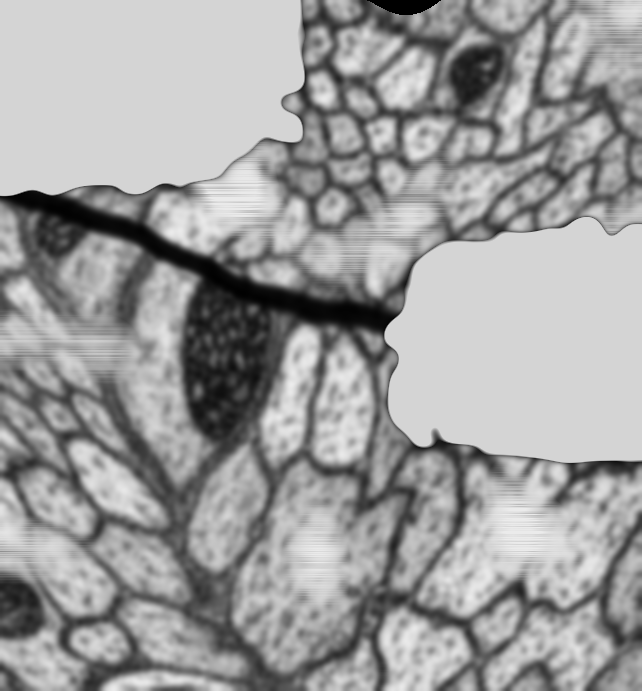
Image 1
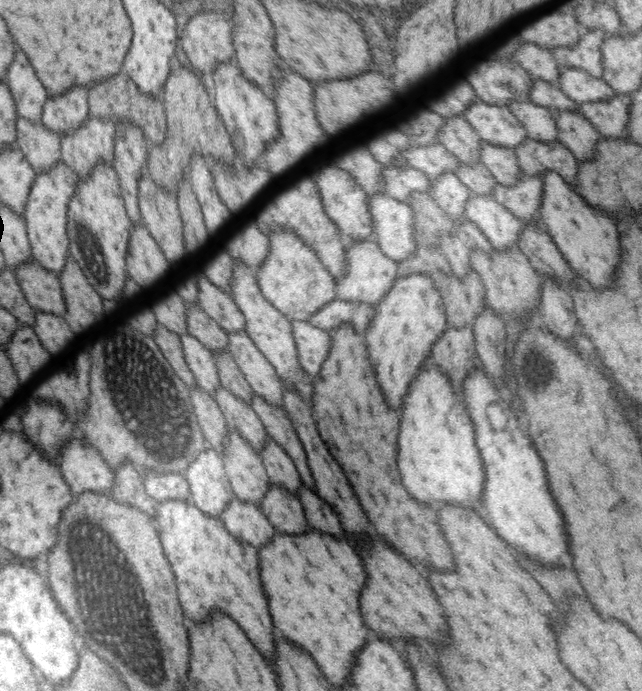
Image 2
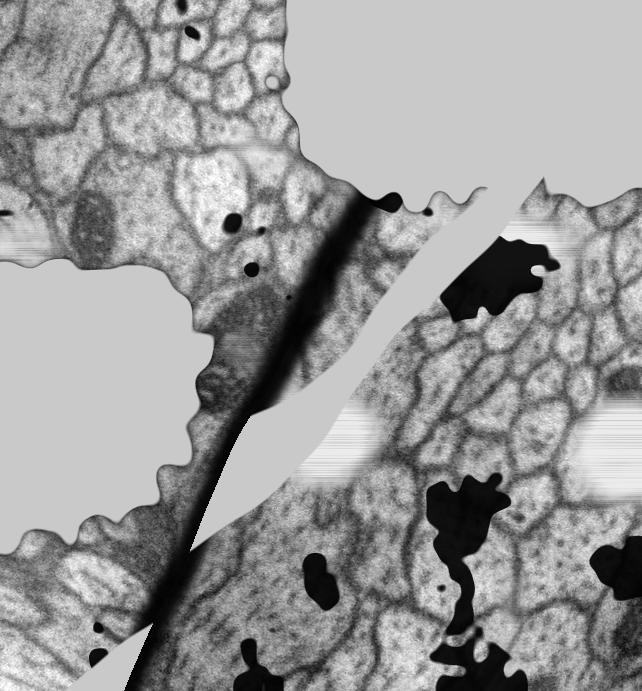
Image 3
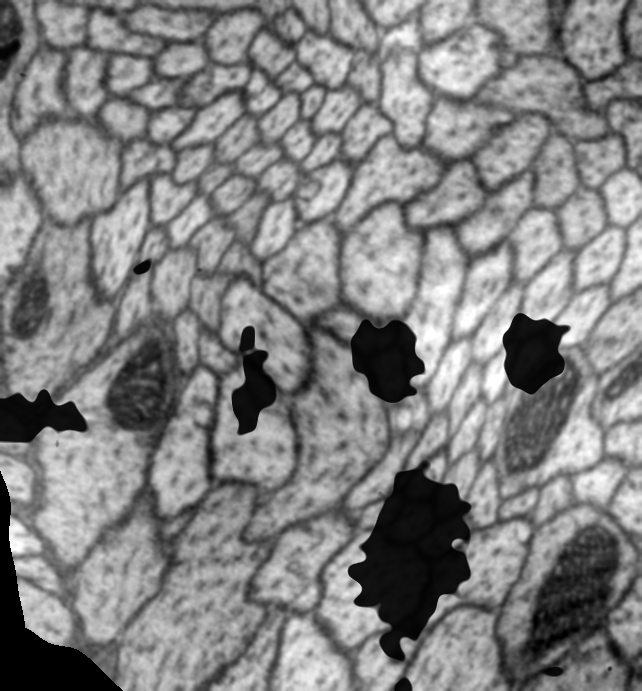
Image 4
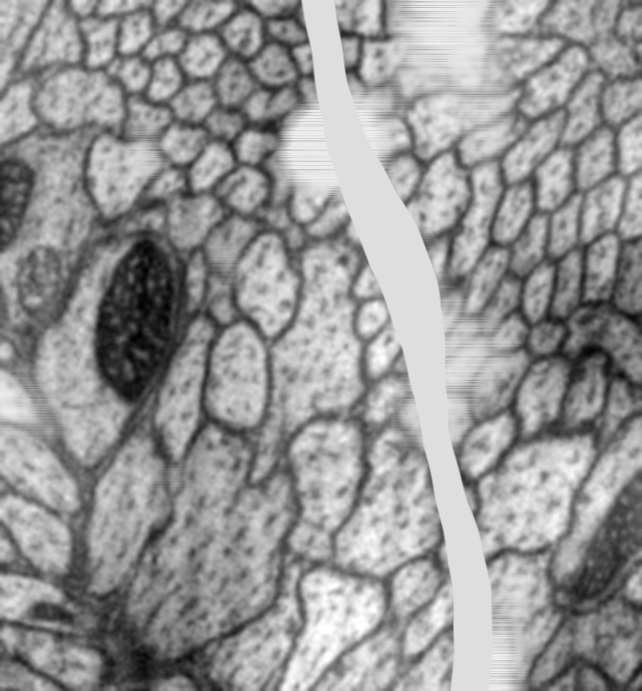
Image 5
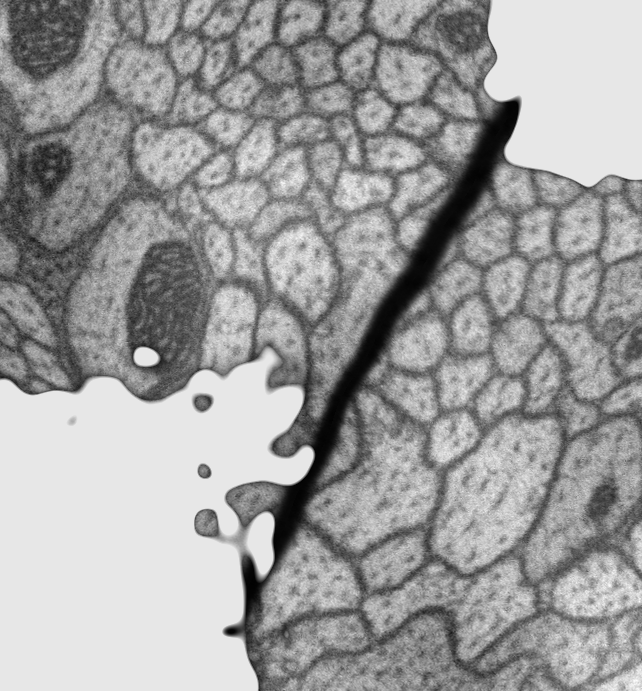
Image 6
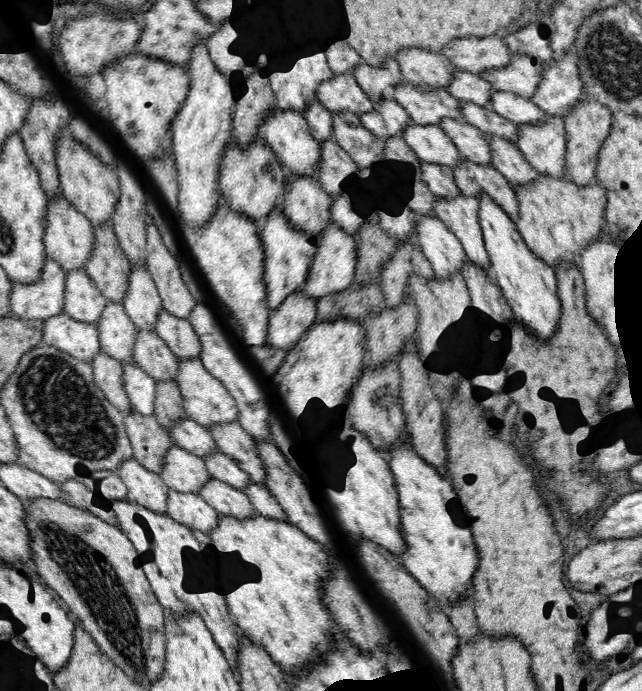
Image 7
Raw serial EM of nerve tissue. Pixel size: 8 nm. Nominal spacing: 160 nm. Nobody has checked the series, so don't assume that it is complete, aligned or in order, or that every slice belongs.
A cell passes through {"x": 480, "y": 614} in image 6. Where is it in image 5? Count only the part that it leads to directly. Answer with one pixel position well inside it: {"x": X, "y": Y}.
{"x": 517, "y": 587}

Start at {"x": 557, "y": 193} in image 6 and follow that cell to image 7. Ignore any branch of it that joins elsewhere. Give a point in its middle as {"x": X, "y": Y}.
{"x": 108, "y": 269}

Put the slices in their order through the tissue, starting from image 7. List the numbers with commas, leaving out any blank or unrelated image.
7, 2, 4, 3, 5, 1, 6

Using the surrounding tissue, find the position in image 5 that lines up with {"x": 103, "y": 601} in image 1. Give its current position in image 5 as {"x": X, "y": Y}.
{"x": 14, "y": 516}

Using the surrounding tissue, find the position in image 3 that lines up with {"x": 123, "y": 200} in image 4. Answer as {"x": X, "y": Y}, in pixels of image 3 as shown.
{"x": 201, "y": 189}

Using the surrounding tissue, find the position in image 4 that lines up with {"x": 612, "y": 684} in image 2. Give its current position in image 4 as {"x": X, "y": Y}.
{"x": 102, "y": 637}

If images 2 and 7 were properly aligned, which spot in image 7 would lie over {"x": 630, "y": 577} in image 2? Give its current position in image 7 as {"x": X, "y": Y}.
{"x": 510, "y": 560}

